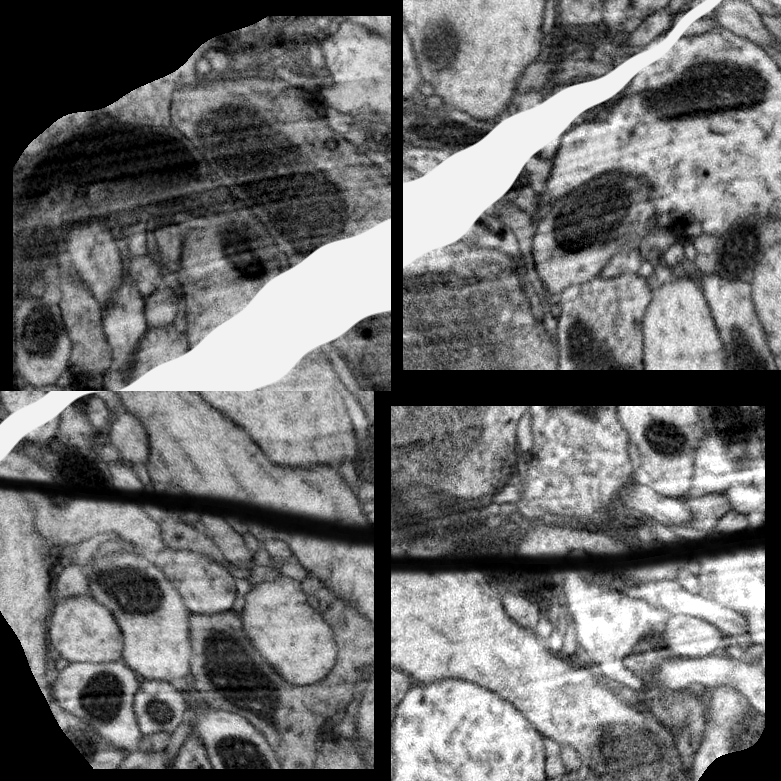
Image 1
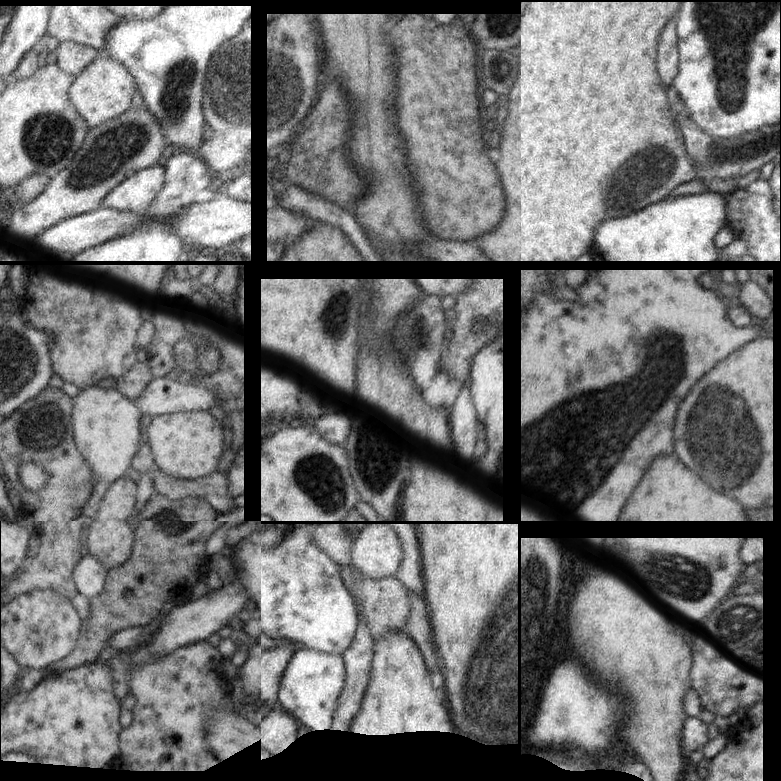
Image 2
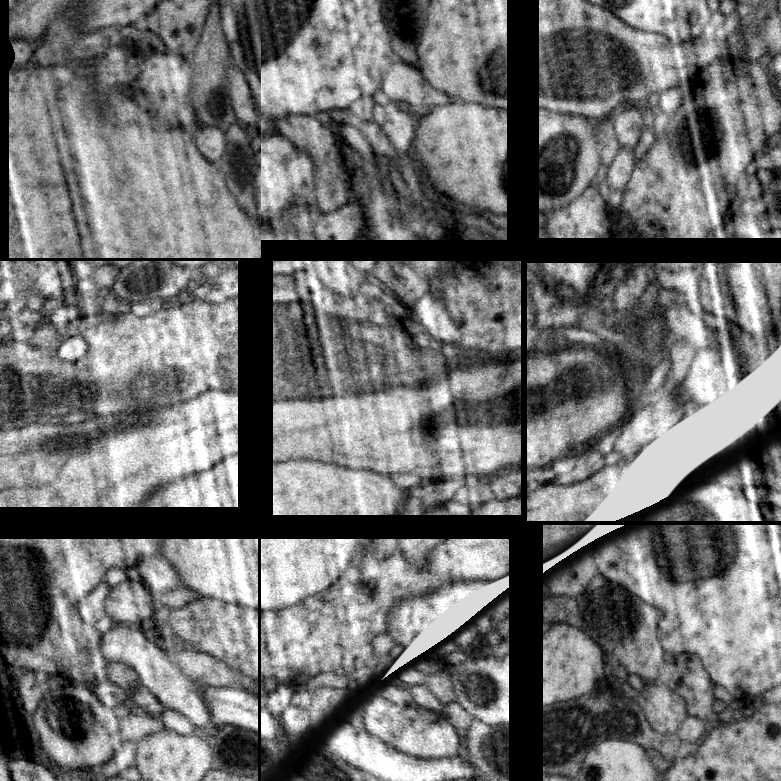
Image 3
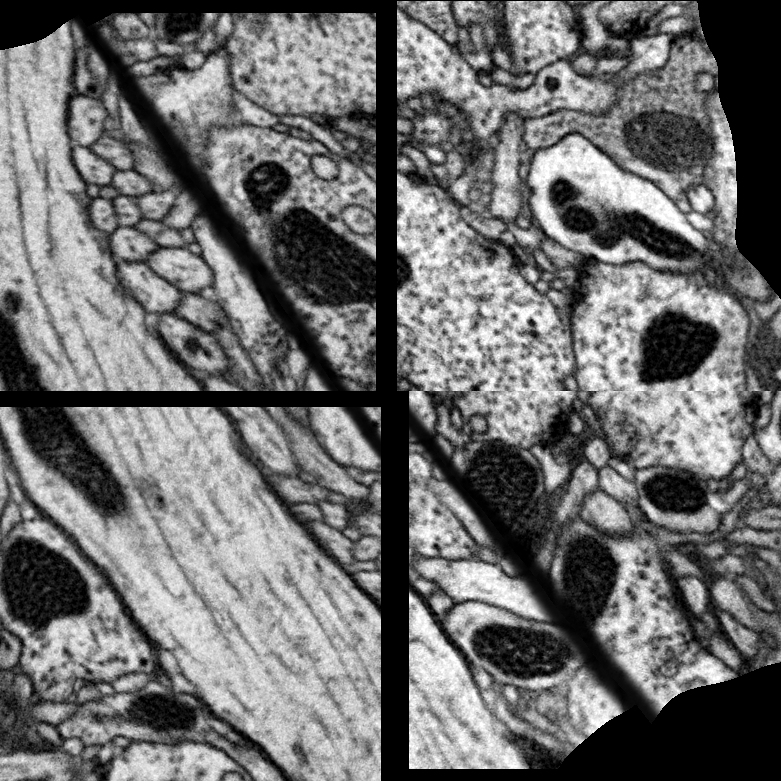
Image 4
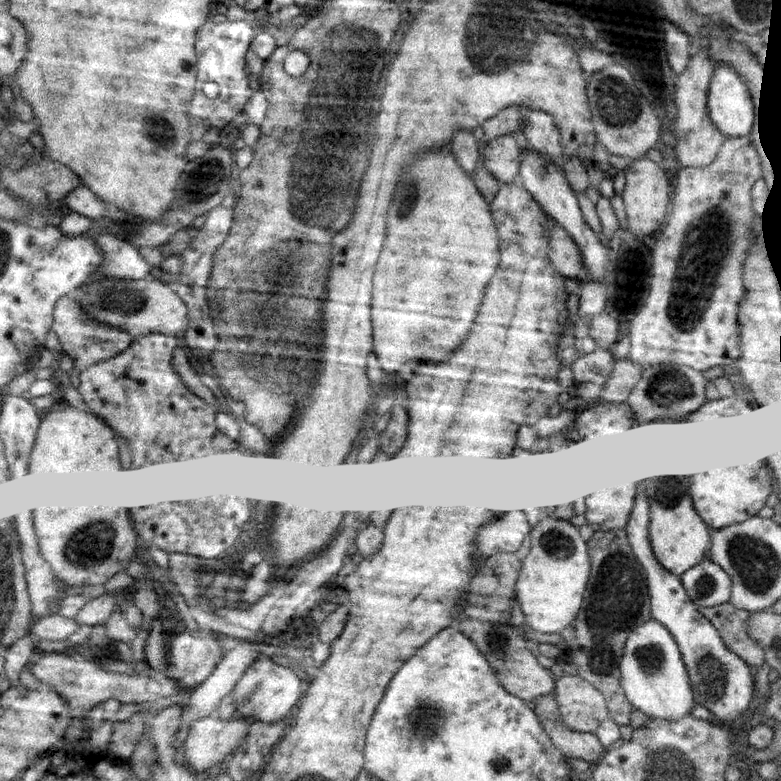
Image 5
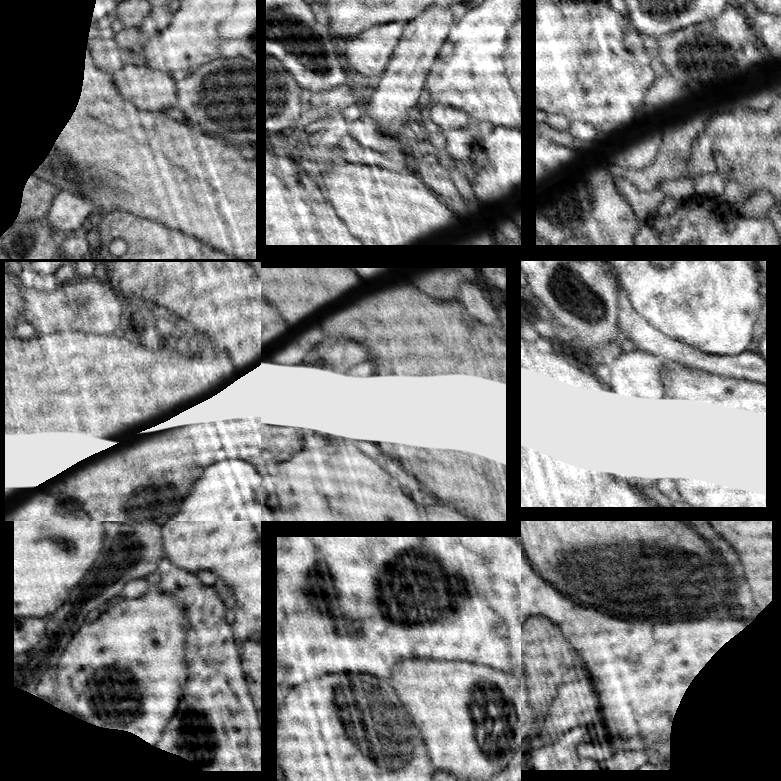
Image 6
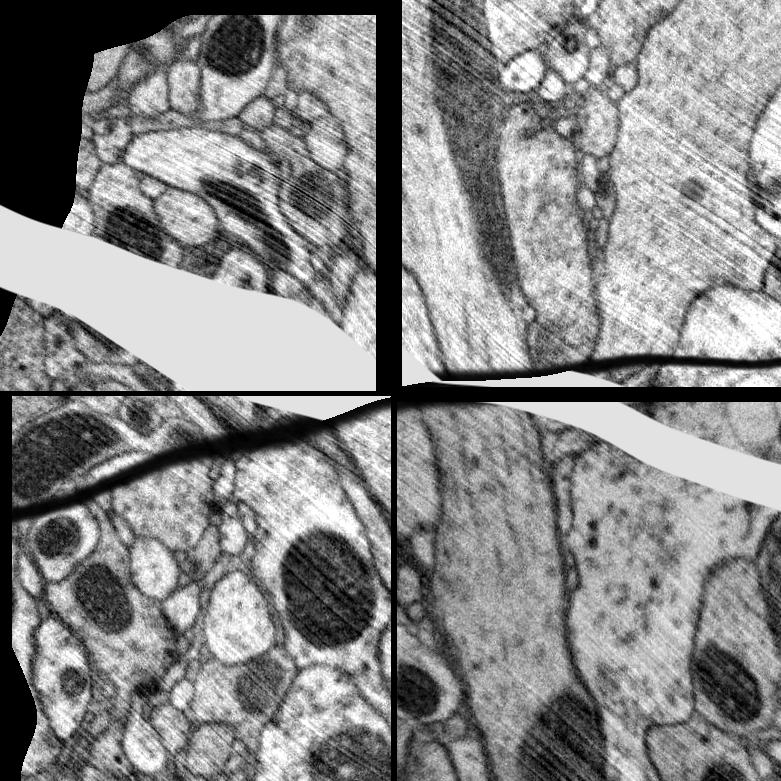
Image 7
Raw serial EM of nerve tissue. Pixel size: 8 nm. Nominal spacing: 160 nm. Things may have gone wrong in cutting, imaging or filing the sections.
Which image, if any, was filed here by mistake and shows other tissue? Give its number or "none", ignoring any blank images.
4

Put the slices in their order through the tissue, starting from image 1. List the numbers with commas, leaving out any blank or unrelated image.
1, 5, 3, 7, 6, 2

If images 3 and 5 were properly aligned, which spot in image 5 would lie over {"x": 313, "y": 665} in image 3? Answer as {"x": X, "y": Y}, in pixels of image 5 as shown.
{"x": 537, "y": 346}

